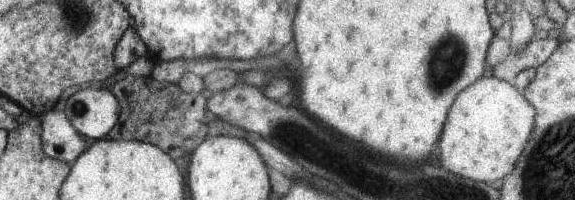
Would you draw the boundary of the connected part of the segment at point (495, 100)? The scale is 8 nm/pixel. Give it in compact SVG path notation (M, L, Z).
M480 77L456 97L449 108L438 150L442 168L452 174L491 184L514 170L532 129L536 109L513 83Z

